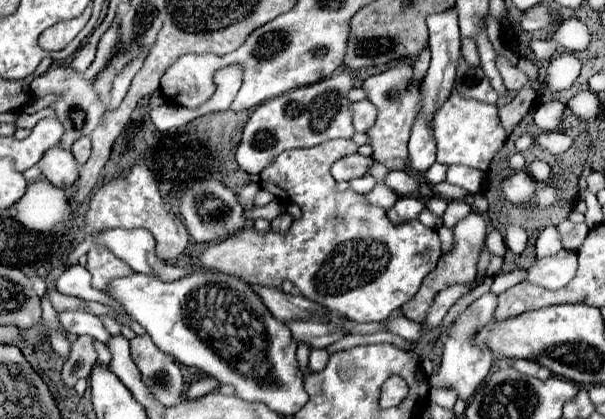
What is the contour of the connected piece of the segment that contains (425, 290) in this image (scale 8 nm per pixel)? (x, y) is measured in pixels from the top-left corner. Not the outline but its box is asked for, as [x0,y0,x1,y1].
[401,210,487,322]

